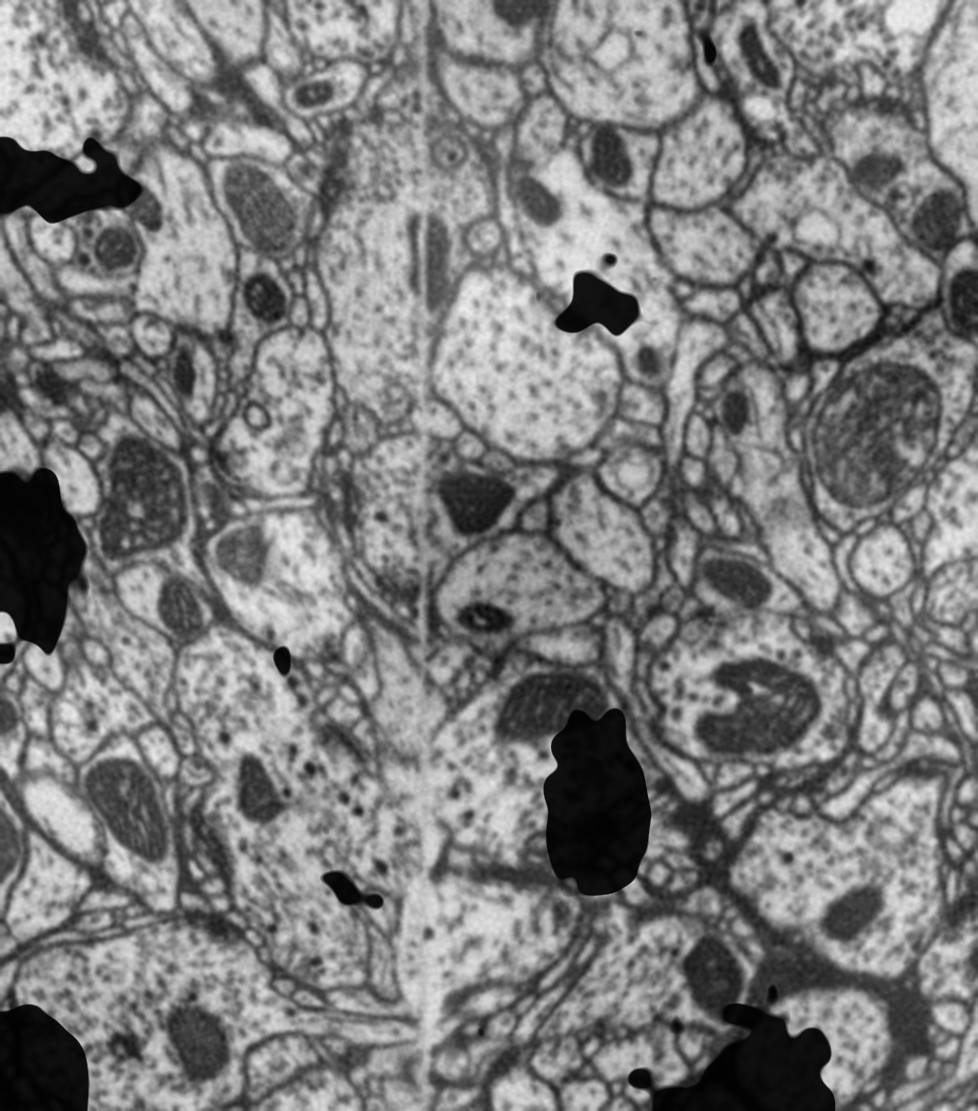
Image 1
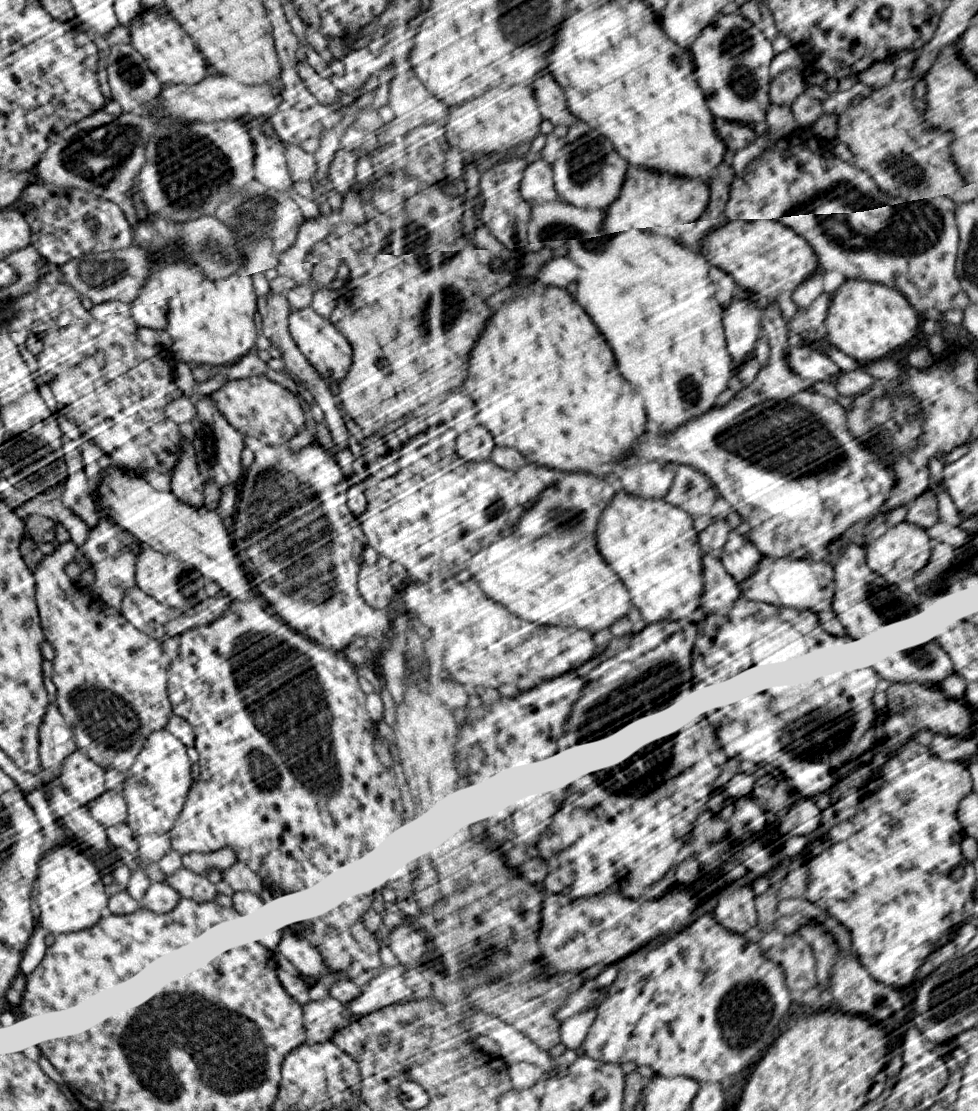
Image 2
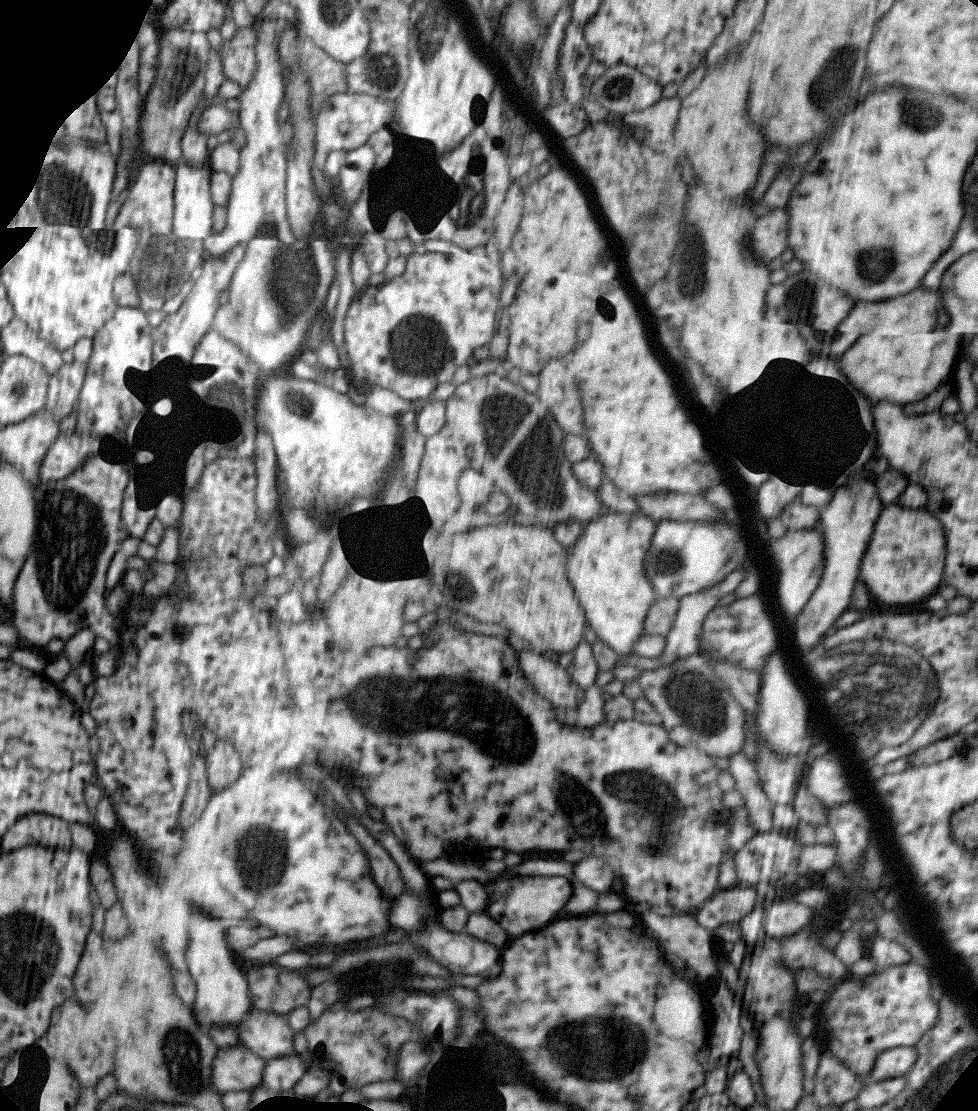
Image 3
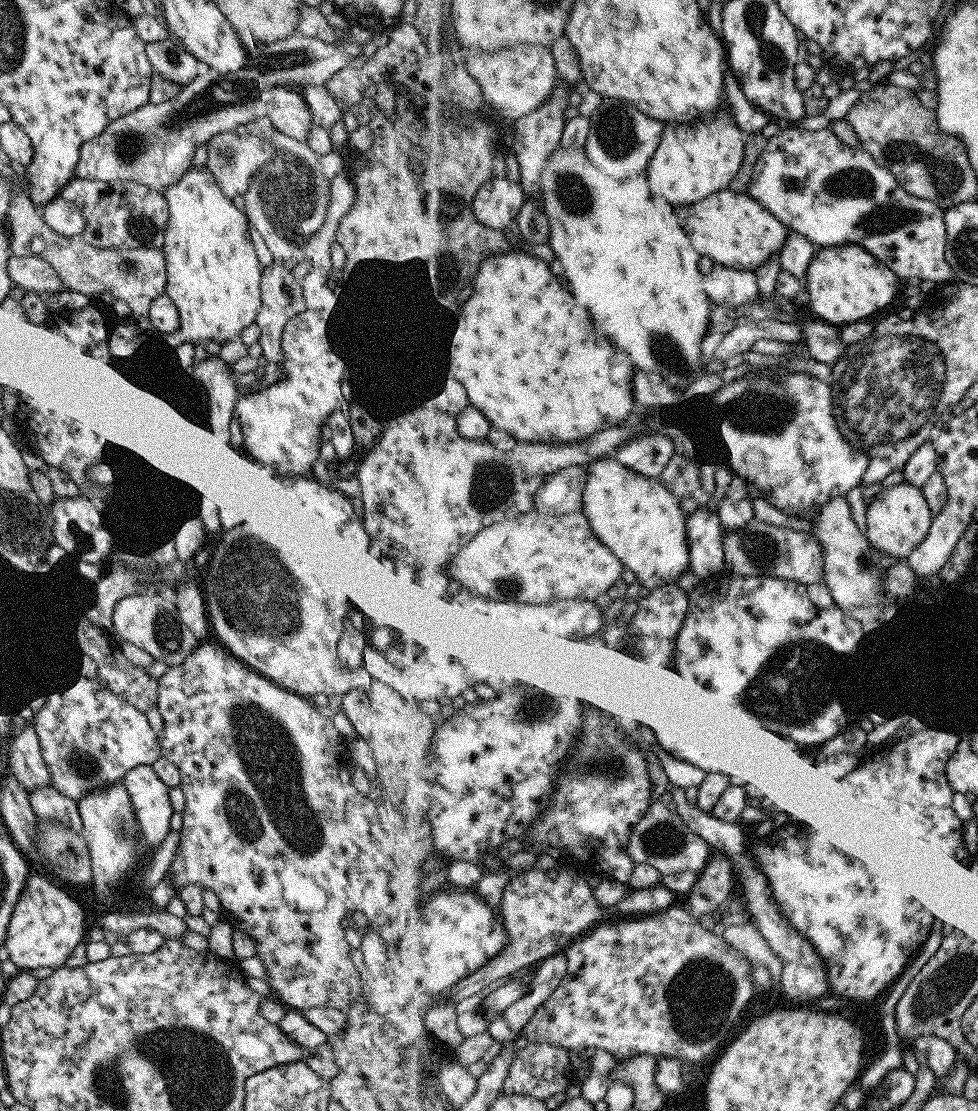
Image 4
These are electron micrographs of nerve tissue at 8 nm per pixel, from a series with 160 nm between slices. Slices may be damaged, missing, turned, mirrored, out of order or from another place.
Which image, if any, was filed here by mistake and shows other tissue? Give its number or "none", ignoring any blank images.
none

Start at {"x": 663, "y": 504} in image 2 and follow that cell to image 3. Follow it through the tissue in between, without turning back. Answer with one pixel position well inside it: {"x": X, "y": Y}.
{"x": 606, "y": 564}

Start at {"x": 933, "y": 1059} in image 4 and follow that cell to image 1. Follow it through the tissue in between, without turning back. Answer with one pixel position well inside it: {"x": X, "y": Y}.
{"x": 952, "y": 1016}

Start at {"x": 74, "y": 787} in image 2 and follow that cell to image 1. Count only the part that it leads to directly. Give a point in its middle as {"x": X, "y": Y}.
{"x": 40, "y": 757}

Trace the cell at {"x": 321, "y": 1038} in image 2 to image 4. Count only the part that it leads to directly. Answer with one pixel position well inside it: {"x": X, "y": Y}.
{"x": 294, "y": 1025}

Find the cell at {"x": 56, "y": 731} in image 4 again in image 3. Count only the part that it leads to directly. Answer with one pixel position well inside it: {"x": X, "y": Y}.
{"x": 68, "y": 451}

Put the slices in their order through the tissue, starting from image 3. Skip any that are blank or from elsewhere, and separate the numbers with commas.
3, 1, 4, 2

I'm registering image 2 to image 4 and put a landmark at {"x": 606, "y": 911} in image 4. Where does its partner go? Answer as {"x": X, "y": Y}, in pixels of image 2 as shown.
{"x": 651, "y": 920}

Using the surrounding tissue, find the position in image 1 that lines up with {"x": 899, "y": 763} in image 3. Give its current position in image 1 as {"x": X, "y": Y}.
{"x": 947, "y": 456}

